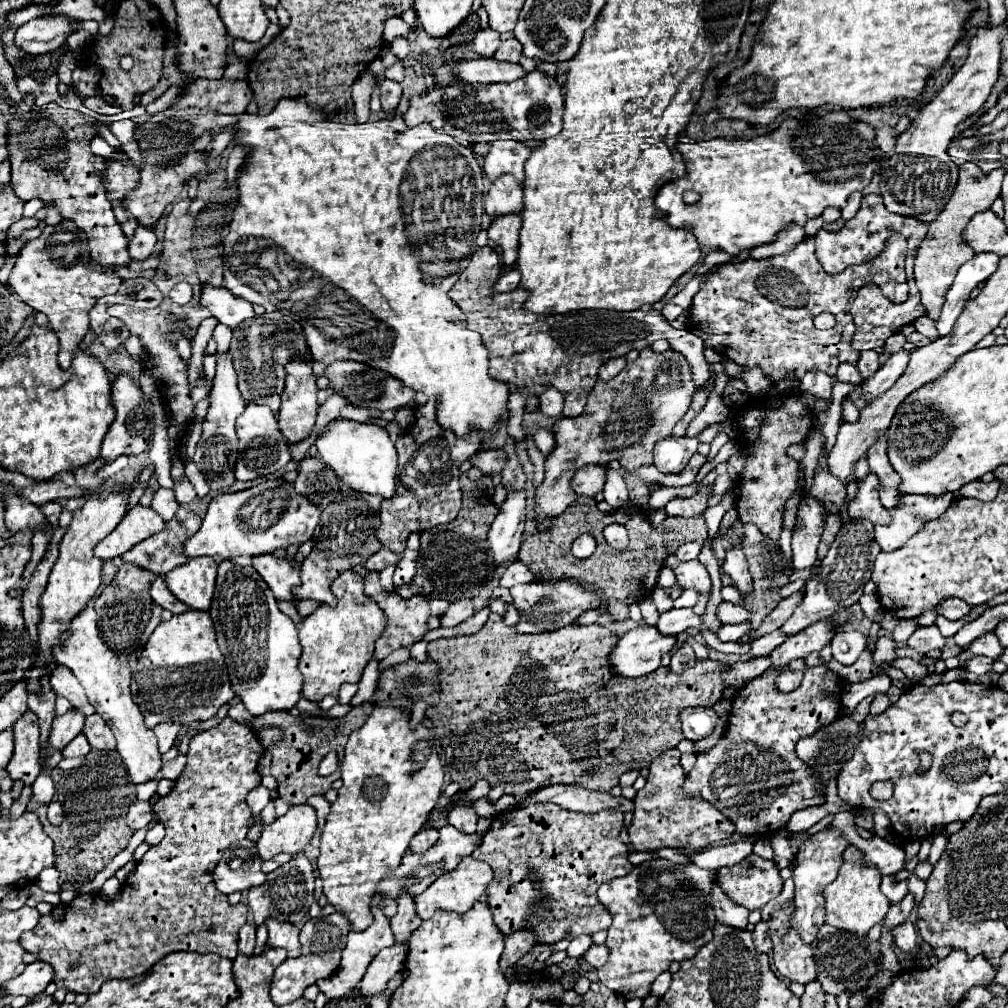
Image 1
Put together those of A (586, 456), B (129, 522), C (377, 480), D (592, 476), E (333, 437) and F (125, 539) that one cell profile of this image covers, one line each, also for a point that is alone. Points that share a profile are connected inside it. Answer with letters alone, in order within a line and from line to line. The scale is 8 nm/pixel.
A
B F
C E
D

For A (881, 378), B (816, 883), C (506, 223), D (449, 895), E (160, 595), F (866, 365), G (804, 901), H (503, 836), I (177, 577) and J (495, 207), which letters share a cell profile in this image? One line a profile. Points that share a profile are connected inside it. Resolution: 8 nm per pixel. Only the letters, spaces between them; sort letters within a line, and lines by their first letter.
A
B G
C
D
E
F
H
I
J

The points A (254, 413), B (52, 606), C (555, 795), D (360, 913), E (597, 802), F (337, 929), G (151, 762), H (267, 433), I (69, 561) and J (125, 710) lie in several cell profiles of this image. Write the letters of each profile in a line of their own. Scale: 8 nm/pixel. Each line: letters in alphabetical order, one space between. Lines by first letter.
A H
B I
C E
D
F
G J

